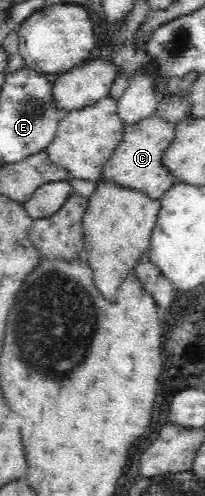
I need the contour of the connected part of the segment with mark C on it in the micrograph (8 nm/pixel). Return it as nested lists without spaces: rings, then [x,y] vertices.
[[[153,112],[147,118],[133,122],[124,128],[123,138],[119,146],[107,160],[103,168],[103,176],[115,183],[123,184],[123,187],[131,187],[137,191],[149,194],[151,198],[160,199],[173,184],[176,184],[175,175],[171,175],[167,167],[163,165],[163,154],[173,142],[176,123],[162,115]]]

